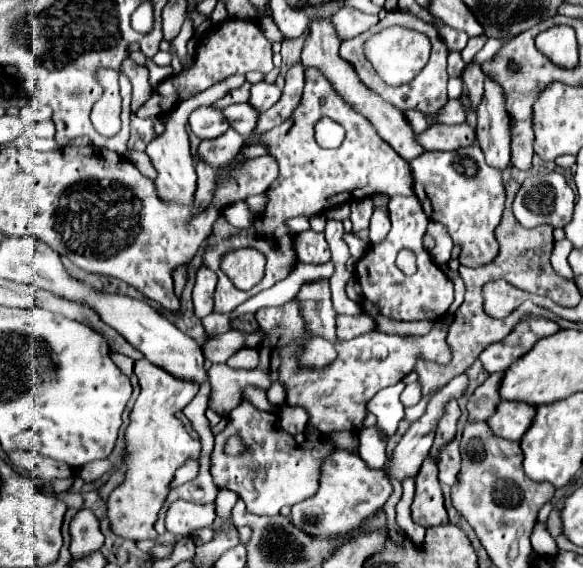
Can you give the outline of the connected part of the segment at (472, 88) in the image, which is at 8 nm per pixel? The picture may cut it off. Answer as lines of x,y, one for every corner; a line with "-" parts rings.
471,65
463,75
463,83
465,83
465,89
467,89
467,97
469,97
471,109
477,111
477,105
483,99
483,83
485,83
485,75
483,75
481,67
479,65

